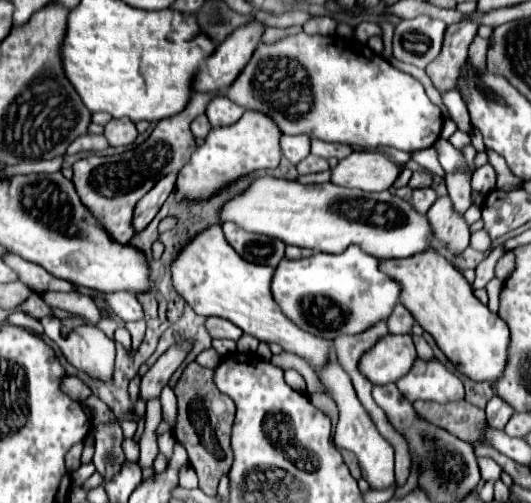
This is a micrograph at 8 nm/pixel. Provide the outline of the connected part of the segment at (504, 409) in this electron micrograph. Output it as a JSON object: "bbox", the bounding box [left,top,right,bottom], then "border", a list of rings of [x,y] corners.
{"bbox":[486,397,512,429],"border":[[[492,397],[486,405],[486,421],[490,427],[494,429],[504,429],[504,425],[508,423],[508,419],[512,417],[512,407],[508,407],[500,397]]]}

